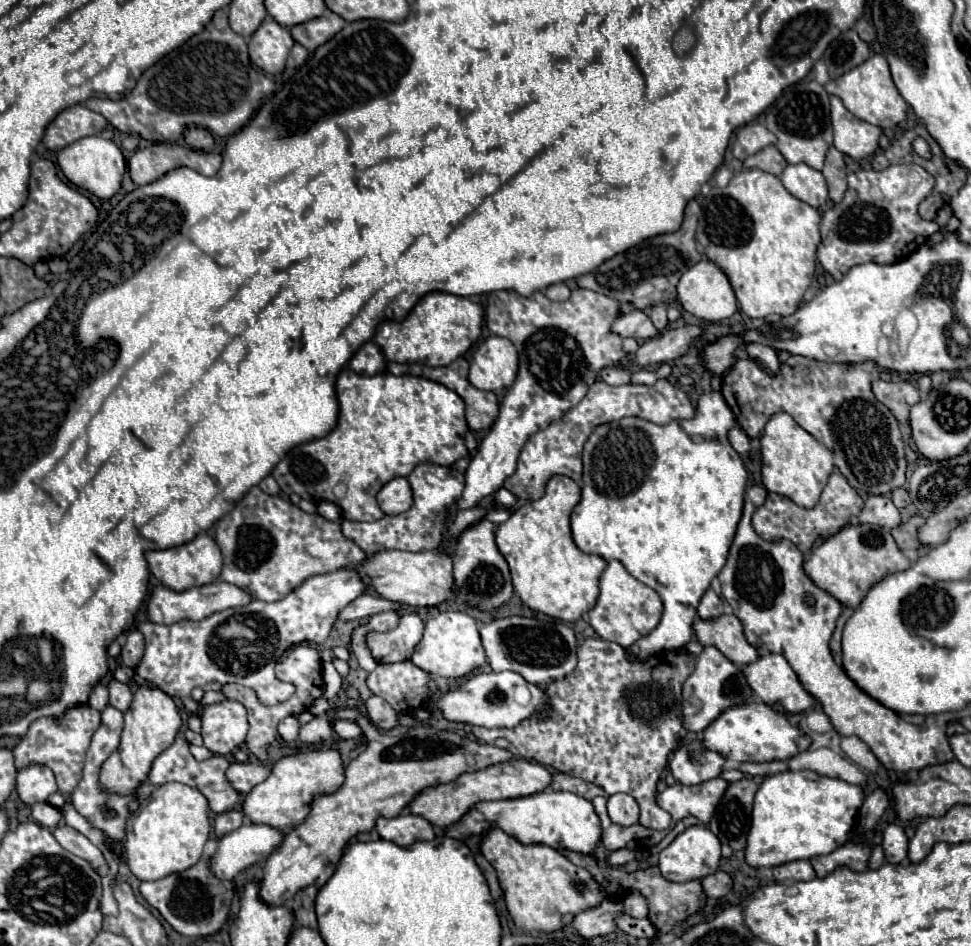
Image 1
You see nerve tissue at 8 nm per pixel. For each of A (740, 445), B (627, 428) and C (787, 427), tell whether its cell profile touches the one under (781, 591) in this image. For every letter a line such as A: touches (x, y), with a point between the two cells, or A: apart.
A: apart
B: touches (736, 529)
C: touches (764, 487)

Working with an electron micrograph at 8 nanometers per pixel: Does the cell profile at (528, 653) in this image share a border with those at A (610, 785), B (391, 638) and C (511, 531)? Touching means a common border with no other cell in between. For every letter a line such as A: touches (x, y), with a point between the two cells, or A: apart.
A: touches (571, 671)
B: apart
C: touches (562, 621)

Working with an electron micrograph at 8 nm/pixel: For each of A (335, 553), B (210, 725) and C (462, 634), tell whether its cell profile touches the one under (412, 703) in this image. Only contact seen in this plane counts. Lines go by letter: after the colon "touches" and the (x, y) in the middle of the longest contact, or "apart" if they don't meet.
A: apart
B: apart
C: touches (421, 668)

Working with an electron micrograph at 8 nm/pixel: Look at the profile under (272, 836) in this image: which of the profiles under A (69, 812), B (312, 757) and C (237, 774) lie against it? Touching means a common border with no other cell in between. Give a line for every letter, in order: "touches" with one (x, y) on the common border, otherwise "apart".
A: apart
B: touches (268, 825)
C: apart

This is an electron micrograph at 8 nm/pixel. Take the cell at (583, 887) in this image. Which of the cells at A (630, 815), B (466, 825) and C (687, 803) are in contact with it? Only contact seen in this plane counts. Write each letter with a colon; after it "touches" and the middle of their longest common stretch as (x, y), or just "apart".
A: apart
B: touches (520, 841)
C: apart

